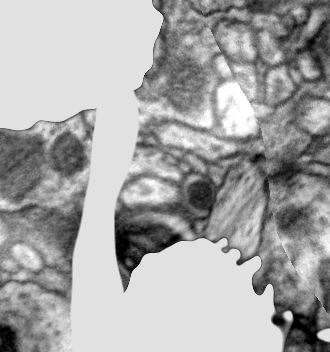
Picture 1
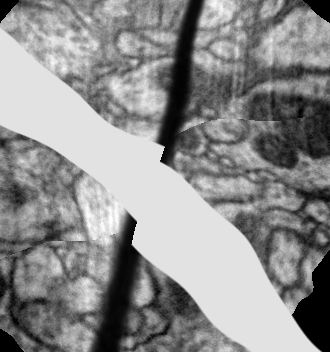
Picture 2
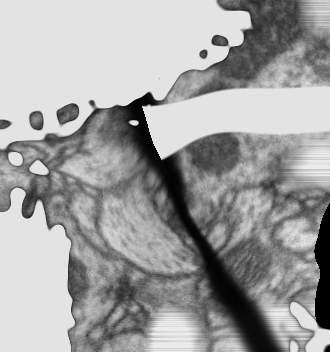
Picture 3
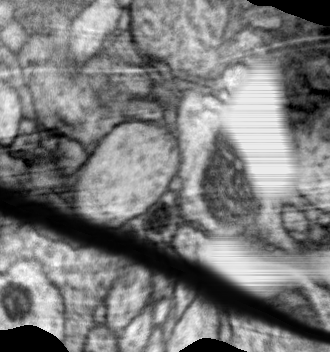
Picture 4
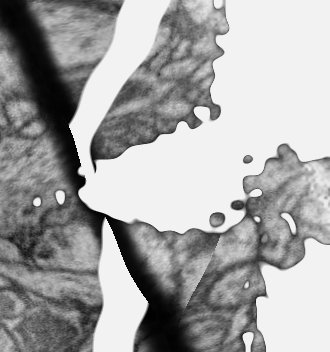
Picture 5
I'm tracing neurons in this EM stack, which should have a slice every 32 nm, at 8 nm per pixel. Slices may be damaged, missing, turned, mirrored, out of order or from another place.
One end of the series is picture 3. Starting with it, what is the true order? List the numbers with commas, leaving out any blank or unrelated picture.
3, 1, 2, 4, 5

